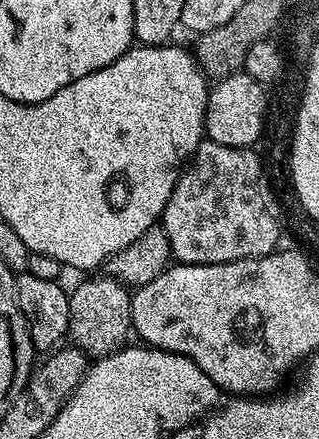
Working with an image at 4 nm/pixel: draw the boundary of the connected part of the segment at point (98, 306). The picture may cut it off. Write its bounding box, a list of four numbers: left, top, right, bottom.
[68,274,133,358]

